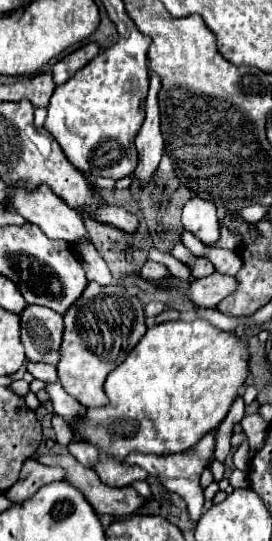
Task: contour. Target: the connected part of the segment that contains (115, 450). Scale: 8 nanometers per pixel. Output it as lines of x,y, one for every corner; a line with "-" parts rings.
195,319
191,323
187,321
167,321
155,327
147,329
147,335
137,343
137,347
127,355
127,359
115,369
111,371
111,375
107,377
105,383
105,391
109,397
109,405
107,407
97,407
97,409
85,409
85,413
77,419
77,423
73,425
75,433
79,433
83,439
87,439
89,443
97,445
101,451
105,451
109,457
115,457
119,461
123,461
127,457
127,453
131,451
141,451
141,453
153,453
153,455
171,455
171,453
181,453
191,449
205,433
217,429
217,425
227,417
229,407
233,405
233,401
239,397
239,389
247,383
247,375
249,375
249,345
245,341
241,341
233,331
221,331
217,327
213,327
209,321
205,319

